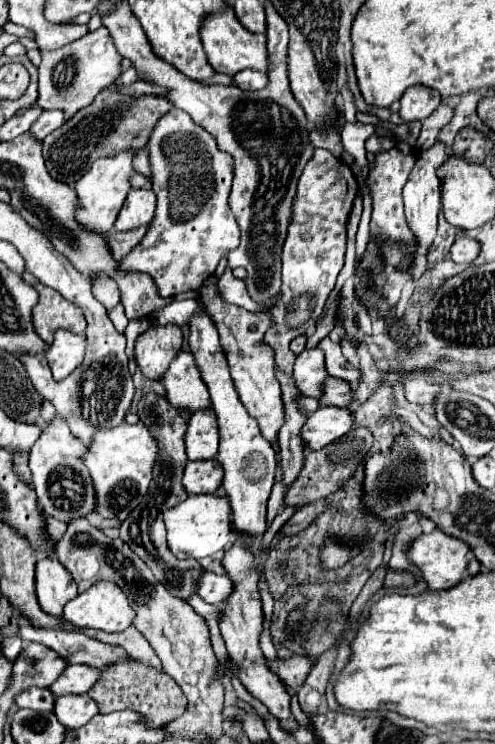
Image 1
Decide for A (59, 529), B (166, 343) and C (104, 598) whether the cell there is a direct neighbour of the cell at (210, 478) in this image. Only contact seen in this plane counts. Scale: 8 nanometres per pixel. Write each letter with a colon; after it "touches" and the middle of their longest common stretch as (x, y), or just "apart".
A: apart
B: apart
C: apart

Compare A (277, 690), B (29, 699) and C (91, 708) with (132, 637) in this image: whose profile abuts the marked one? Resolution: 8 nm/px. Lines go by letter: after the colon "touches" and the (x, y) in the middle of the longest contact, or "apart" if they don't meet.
A: apart
B: apart
C: apart

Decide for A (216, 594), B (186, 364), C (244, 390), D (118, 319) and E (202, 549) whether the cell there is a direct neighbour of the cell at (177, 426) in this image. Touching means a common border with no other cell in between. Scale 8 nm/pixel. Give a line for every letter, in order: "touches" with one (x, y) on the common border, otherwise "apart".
A: touches (197, 582)
B: touches (173, 405)
C: apart
D: apart
E: touches (166, 533)

